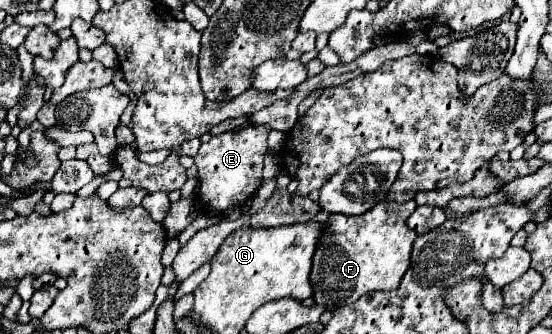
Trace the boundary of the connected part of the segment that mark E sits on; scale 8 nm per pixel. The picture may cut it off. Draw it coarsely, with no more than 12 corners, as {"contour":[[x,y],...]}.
{"contour":[[246,124],[194,156],[198,200],[224,214],[262,186],[270,126]]}

